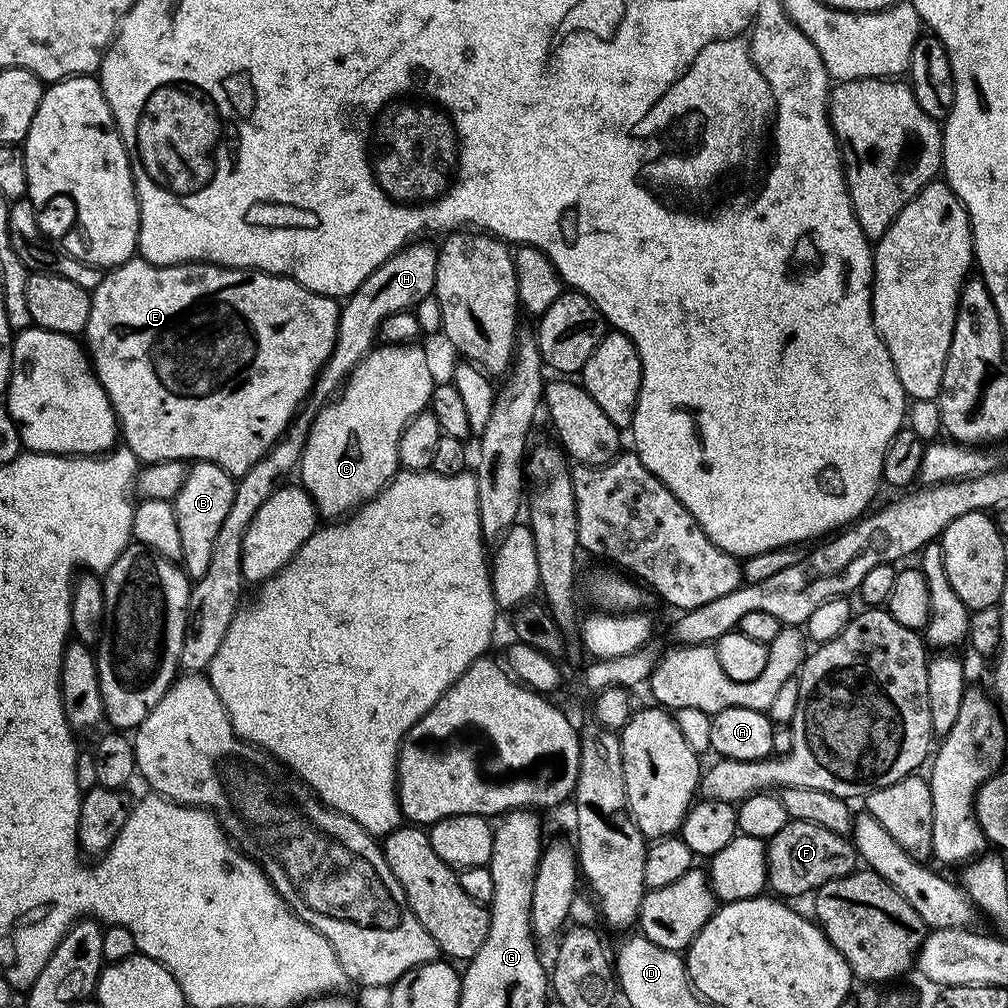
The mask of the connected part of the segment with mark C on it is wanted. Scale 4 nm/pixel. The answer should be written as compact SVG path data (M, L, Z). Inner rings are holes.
M416 342L381 343L373 347L349 374L335 399L321 407L325 408L317 414L312 428L307 429L308 437L298 465L298 480L300 476L299 483L308 491L317 513L325 521L332 522L355 512L366 501L376 497L389 484L392 477L401 471L398 442L402 438L404 427L431 405L432 392L437 386L437 381L432 380L428 356L418 345Z

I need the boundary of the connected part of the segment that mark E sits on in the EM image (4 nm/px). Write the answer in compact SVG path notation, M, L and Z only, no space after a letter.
M133 258L117 268L105 271L100 277L100 284L91 289L90 295L90 318L83 331L83 335L88 336L86 351L96 377L116 412L119 435L128 443L125 444L127 451L136 455L137 461L144 464L157 464L163 460L205 460L217 464L233 478L244 476L246 470L250 470L250 466L254 466L254 462L263 458L289 431L293 423L292 415L299 410L300 403L310 396L321 366L328 361L328 356L332 353L341 310L341 305L333 297L318 294L296 280L291 280L289 276L257 272L250 268L225 268L207 262L161 266L143 258Z

